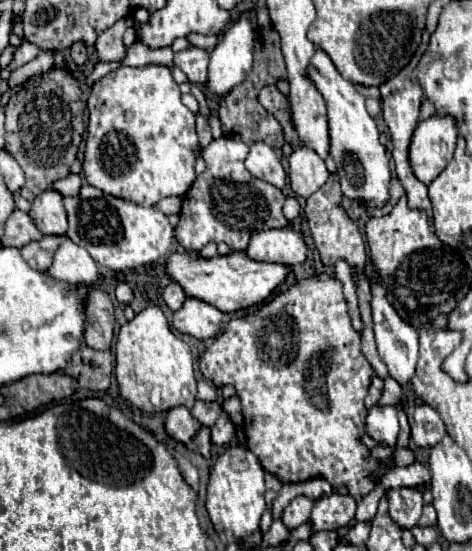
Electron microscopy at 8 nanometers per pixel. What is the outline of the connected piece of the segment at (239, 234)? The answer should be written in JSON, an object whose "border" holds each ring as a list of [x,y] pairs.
{"border":[[[228,137],[214,139],[208,149],[202,151],[206,171],[196,177],[190,191],[184,195],[180,221],[174,233],[176,241],[186,251],[200,251],[210,241],[224,241],[234,251],[244,251],[256,231],[282,229],[288,225],[282,215],[282,205],[286,199],[284,193],[278,187],[252,177],[244,167],[246,155],[248,145],[240,139]]]}

